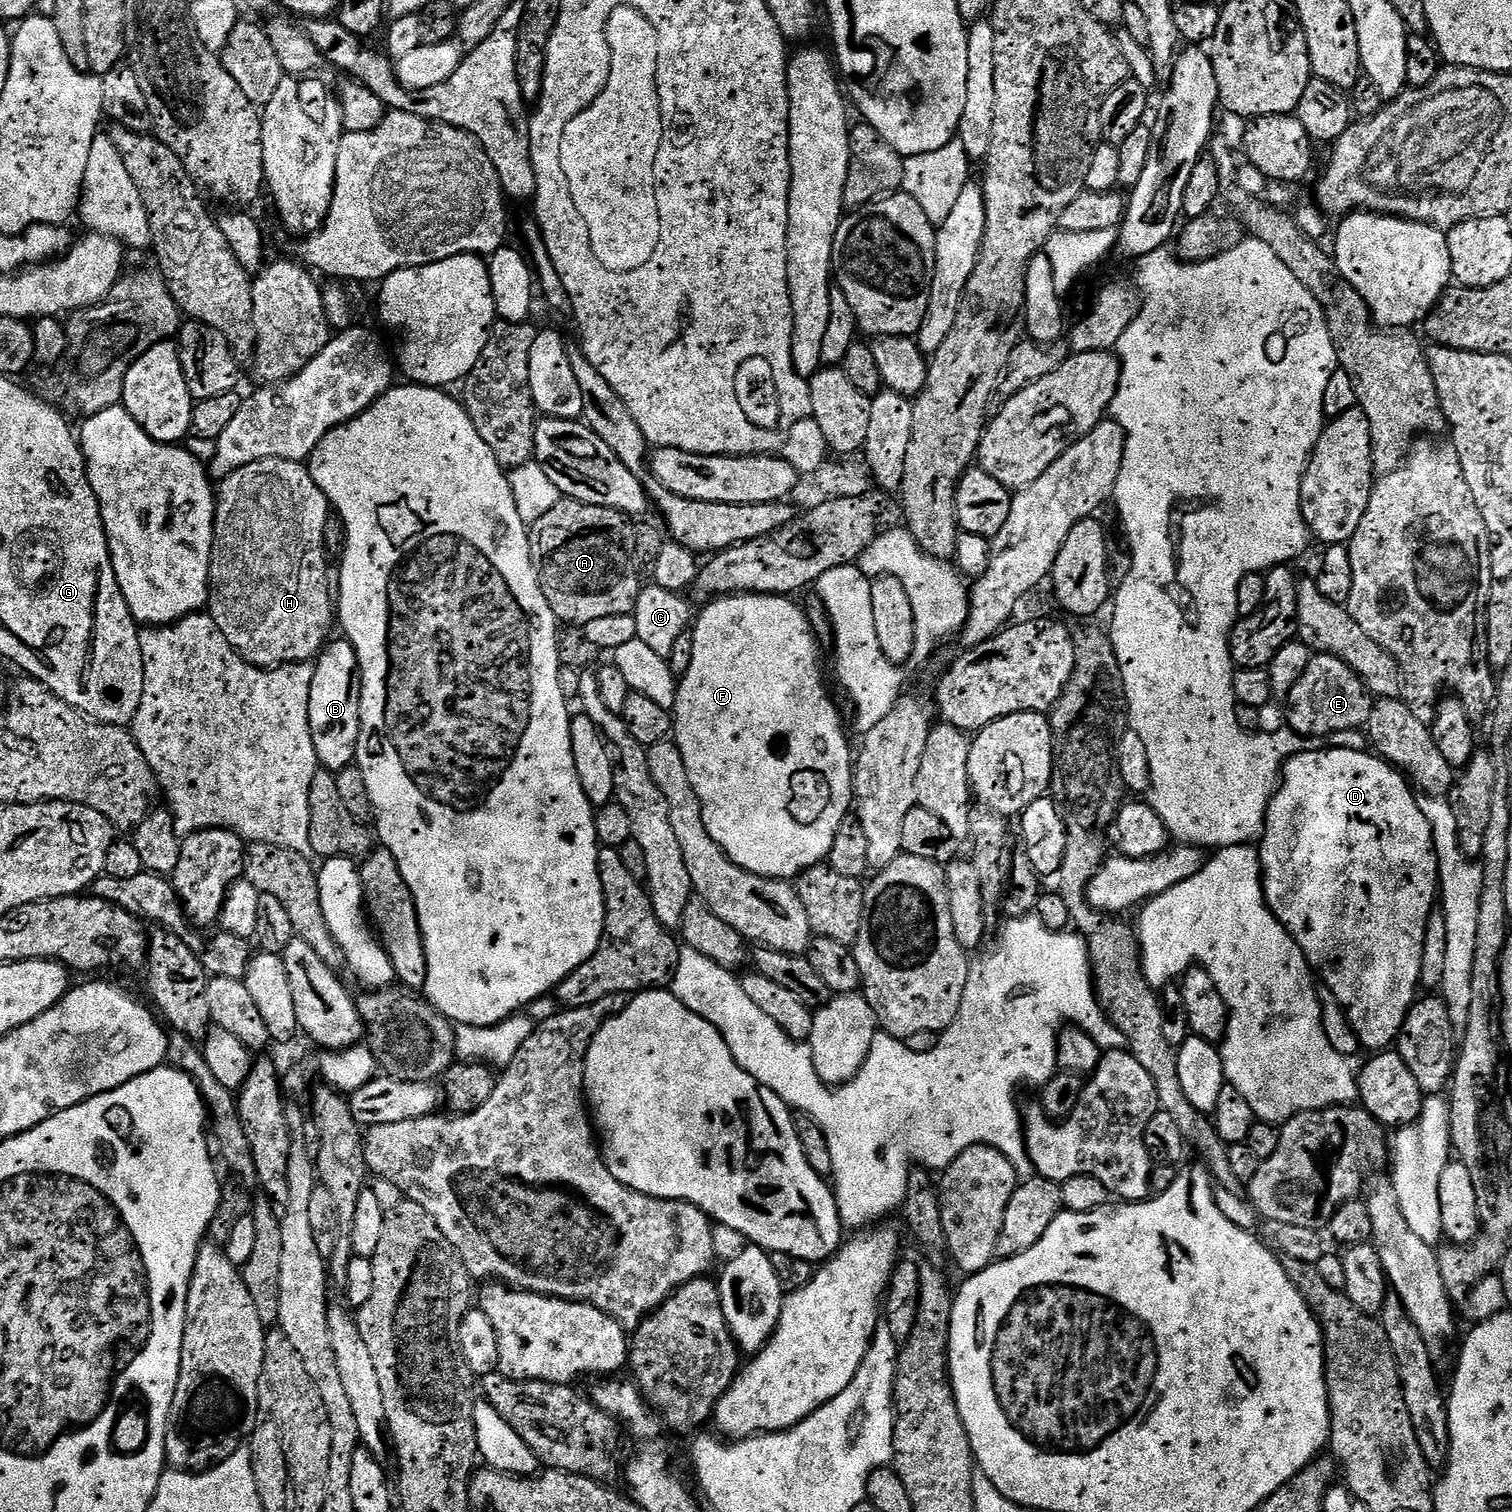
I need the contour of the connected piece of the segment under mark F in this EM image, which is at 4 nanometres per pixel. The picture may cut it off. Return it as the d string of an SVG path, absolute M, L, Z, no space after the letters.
M741 594L721 596L703 605L699 609L691 629L694 642L694 658L690 658L690 670L679 681L676 689L674 707L674 739L682 750L682 762L686 762L686 774L690 774L690 786L698 794L702 810L702 822L718 842L718 846L740 868L750 870L759 876L771 880L787 880L799 877L807 868L827 861L834 846L834 834L842 826L842 818L850 814L854 804L852 778L854 775L854 752L848 749L848 736L844 733L844 724L840 721L840 712L824 685L824 672L820 669L820 648L817 637L813 635L812 624L805 609L795 604L795 599L786 596L760 596Z

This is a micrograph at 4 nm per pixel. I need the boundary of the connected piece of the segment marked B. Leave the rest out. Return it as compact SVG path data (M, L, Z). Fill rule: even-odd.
M347 638L333 639L314 661L314 678L310 682L310 730L314 738L317 761L335 774L349 767L356 758L356 743L360 733L360 663L358 654Z

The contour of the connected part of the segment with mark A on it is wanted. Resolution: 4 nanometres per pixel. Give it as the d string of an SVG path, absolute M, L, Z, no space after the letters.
M561 498L547 514L542 514L538 522L534 522L528 530L528 541L530 542L530 554L532 555L532 565L536 568L536 577L540 583L542 594L546 594L546 602L550 602L550 610L554 610L557 621L561 625L577 624L583 626L590 622L595 622L597 618L610 618L613 614L631 614L636 605L636 599L642 587L642 577L632 564L632 555L636 545L636 529L633 521L625 516L623 512L607 508L606 506L594 506L584 504L580 500L570 500Z

